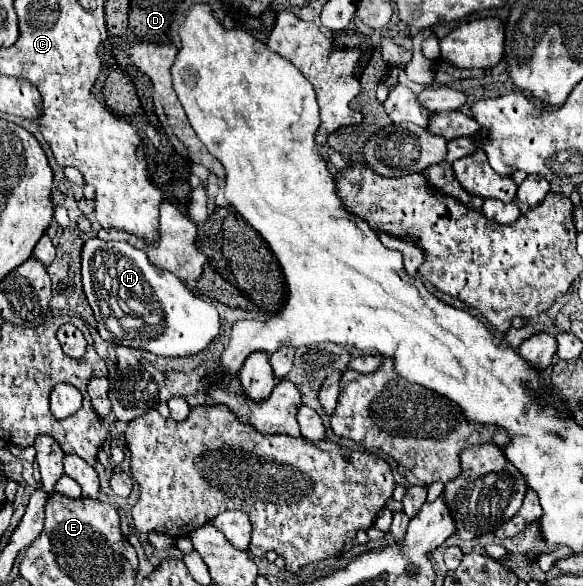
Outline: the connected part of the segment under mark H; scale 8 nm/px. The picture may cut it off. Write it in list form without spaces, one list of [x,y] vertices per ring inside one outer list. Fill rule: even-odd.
[[[89,238],[83,246],[81,274],[83,274],[85,296],[91,304],[95,320],[97,320],[97,330],[99,330],[101,338],[105,338],[113,344],[139,348],[139,350],[151,352],[155,356],[165,356],[165,358],[179,358],[179,356],[183,358],[183,356],[193,356],[193,354],[205,350],[221,330],[219,312],[213,304],[195,296],[171,272],[153,266],[149,262],[147,254],[143,254],[143,250],[137,250],[127,242],[115,242],[115,240],[105,242],[99,238]],[[123,304],[129,306],[129,310],[127,310],[129,314],[123,312]]]

